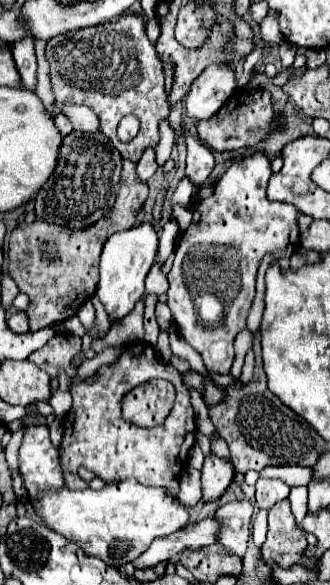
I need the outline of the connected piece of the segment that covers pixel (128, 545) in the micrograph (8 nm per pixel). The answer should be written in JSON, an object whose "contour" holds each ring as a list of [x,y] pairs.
{"contour":[[[126,478],[116,484],[106,484],[102,490],[72,490],[72,488],[60,488],[60,490],[44,490],[44,494],[36,494],[36,502],[32,502],[32,508],[36,516],[54,532],[66,536],[70,542],[78,544],[88,556],[96,556],[108,566],[122,568],[124,564],[138,558],[154,538],[168,536],[172,532],[178,532],[188,522],[188,510],[172,496],[166,494],[162,488],[148,488],[136,482],[134,478]]]}

